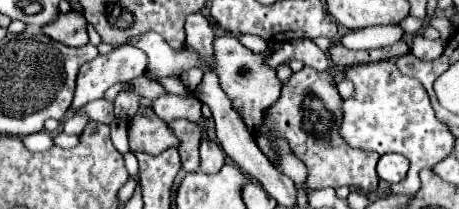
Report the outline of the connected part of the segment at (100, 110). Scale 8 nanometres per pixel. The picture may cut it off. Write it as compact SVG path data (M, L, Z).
M100 99L86 104L77 110L77 114L86 114L95 122L109 125L115 118L113 112L113 103Z

